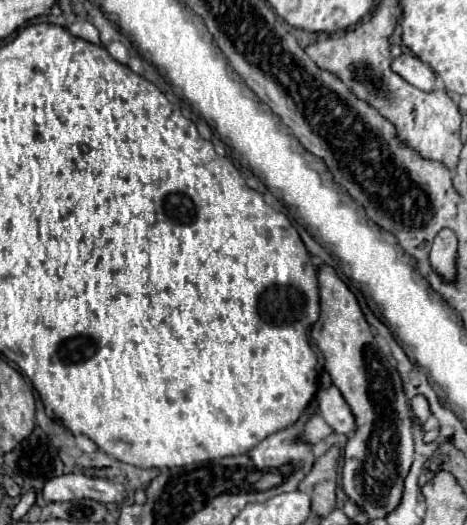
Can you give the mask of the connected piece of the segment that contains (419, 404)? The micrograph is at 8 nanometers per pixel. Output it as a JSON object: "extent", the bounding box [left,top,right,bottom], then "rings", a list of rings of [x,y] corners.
{"extent":[411,395,431,423],"rings":[[[417,395],[413,401],[411,401],[411,409],[413,409],[413,415],[419,423],[425,423],[429,417],[431,417],[431,411],[429,411],[429,403],[425,397]]]}

